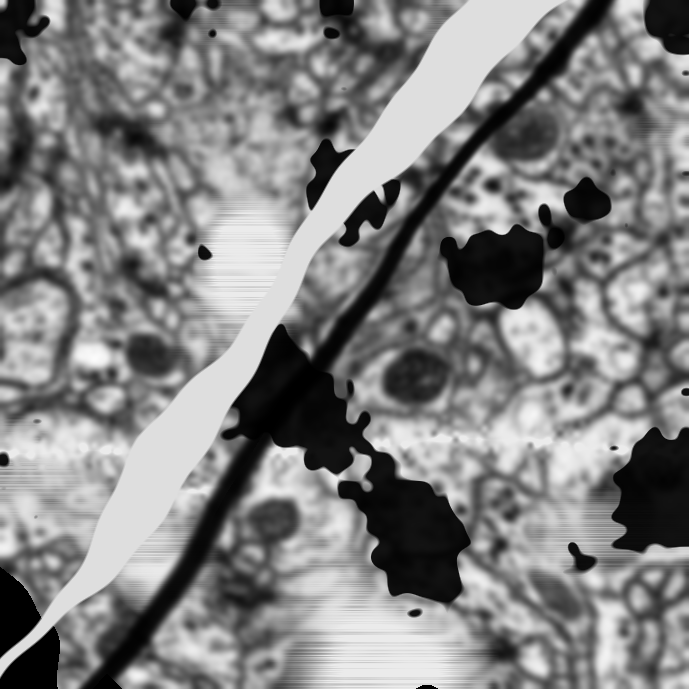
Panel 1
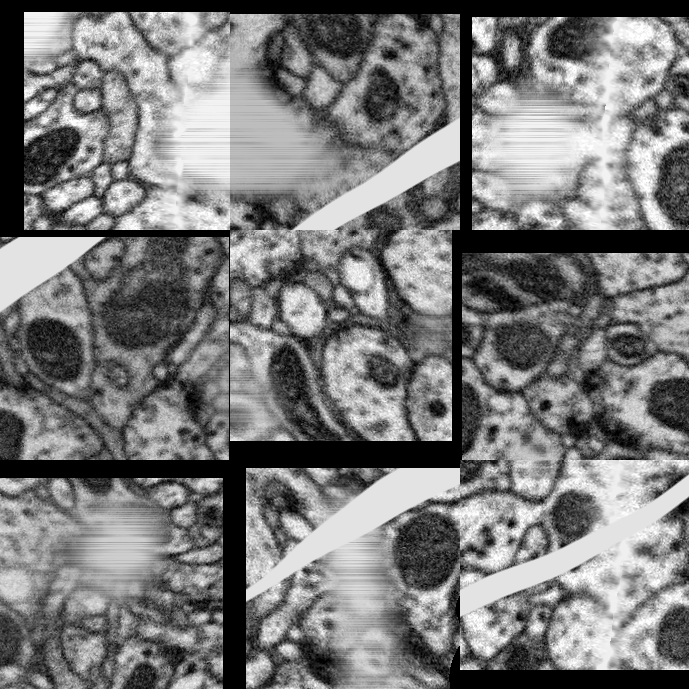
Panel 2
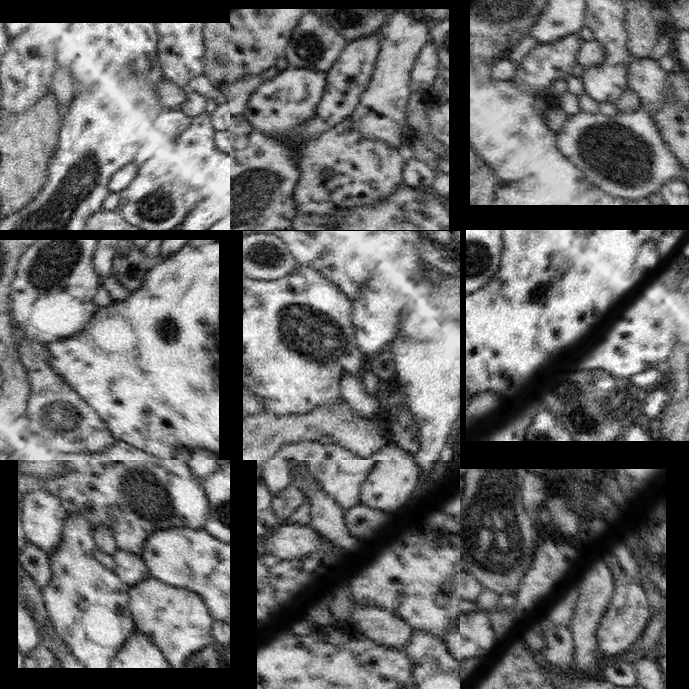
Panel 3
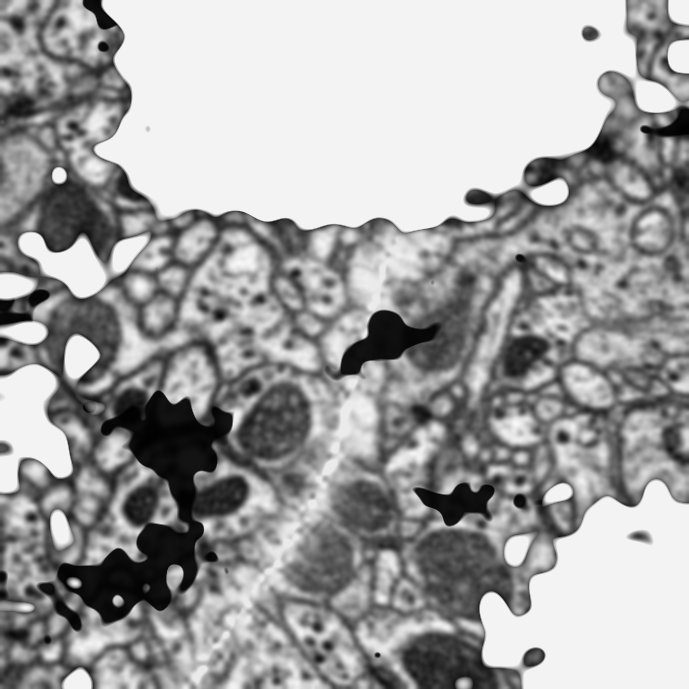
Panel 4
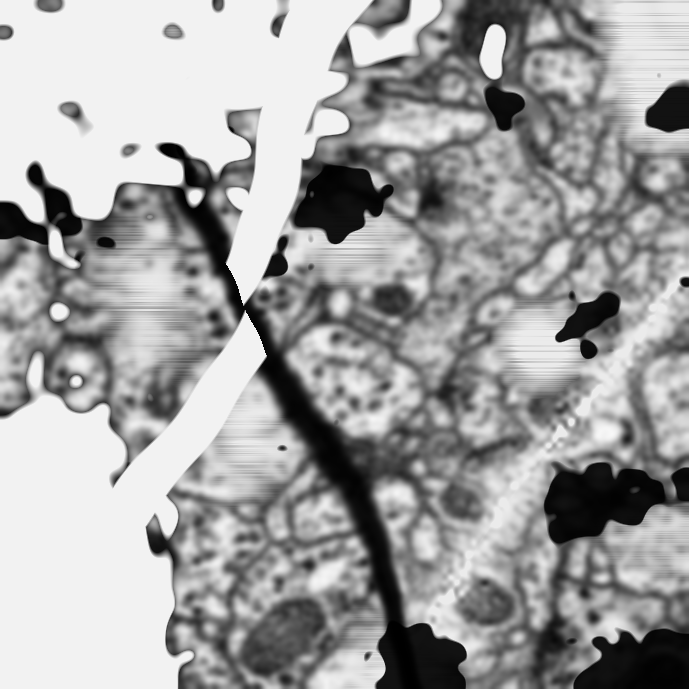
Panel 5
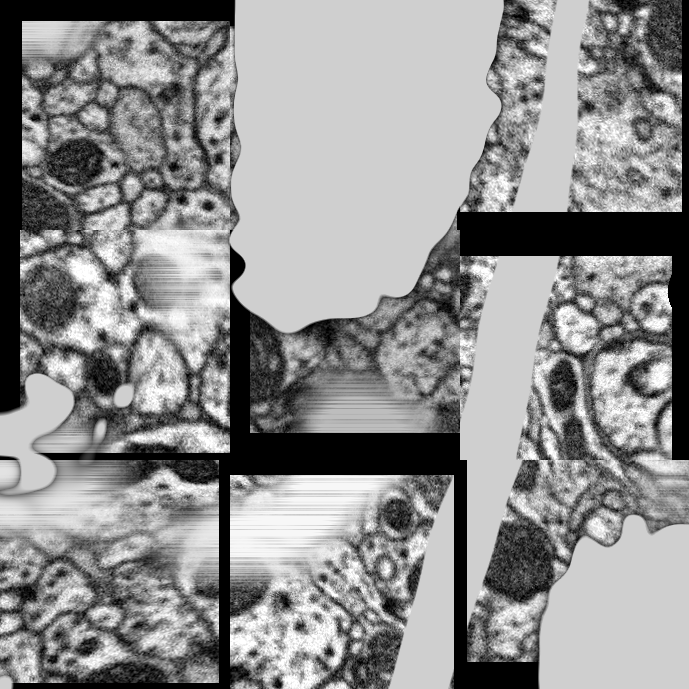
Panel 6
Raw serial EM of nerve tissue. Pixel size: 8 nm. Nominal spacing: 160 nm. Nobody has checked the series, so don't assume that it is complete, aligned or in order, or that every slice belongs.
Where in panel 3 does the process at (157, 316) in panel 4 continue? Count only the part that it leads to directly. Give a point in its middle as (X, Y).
(470, 243)

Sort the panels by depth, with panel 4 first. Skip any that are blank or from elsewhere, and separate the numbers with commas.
4, 6, 2, 3, 5, 1

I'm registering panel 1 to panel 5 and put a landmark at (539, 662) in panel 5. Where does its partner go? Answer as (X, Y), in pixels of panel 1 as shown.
(210, 573)

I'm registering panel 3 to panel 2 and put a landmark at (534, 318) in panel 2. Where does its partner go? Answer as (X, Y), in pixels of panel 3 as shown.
(378, 33)

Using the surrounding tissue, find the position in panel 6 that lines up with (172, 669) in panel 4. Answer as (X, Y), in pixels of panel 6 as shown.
(149, 622)

